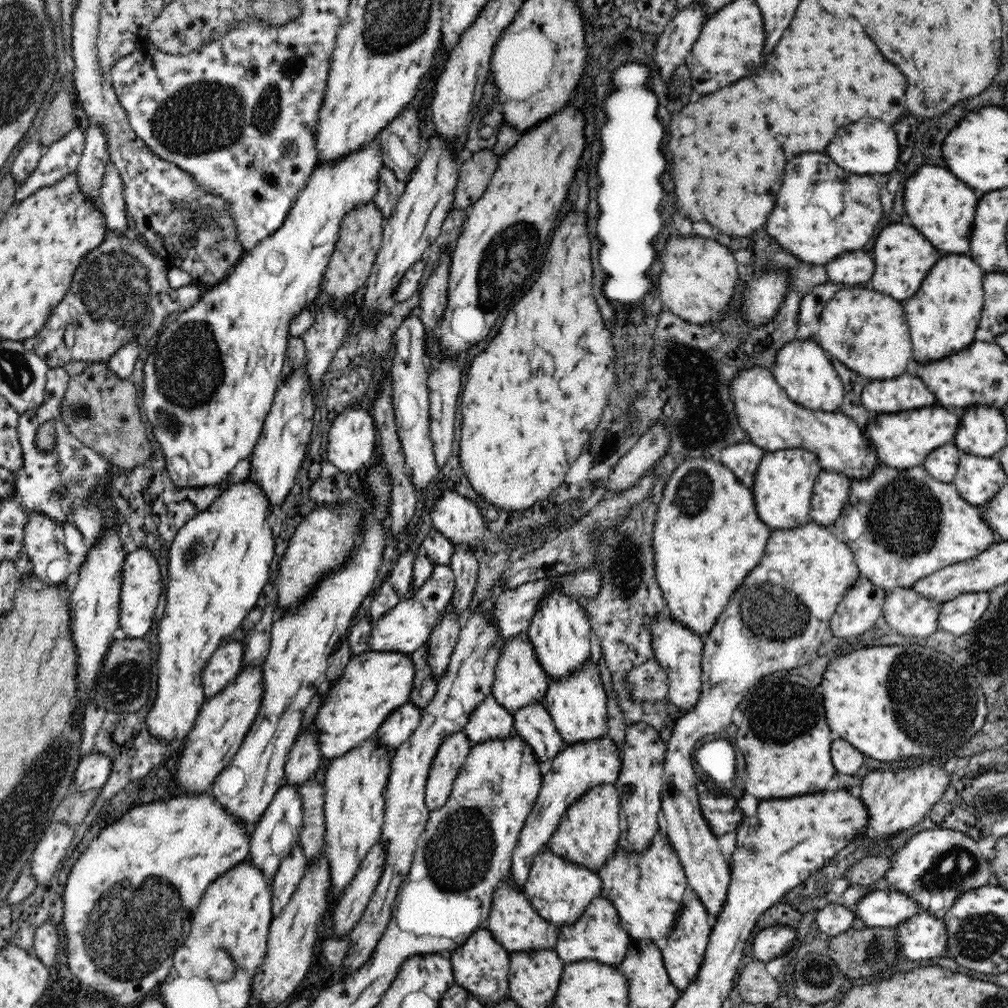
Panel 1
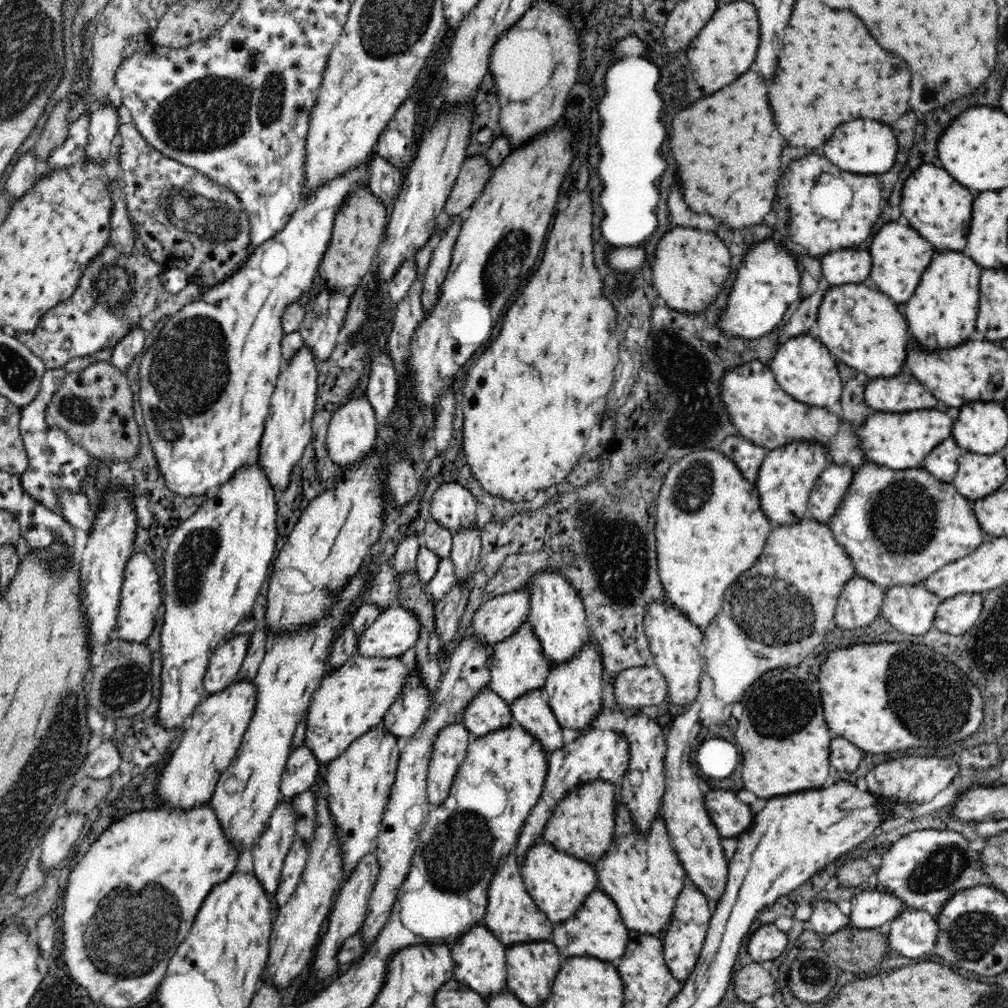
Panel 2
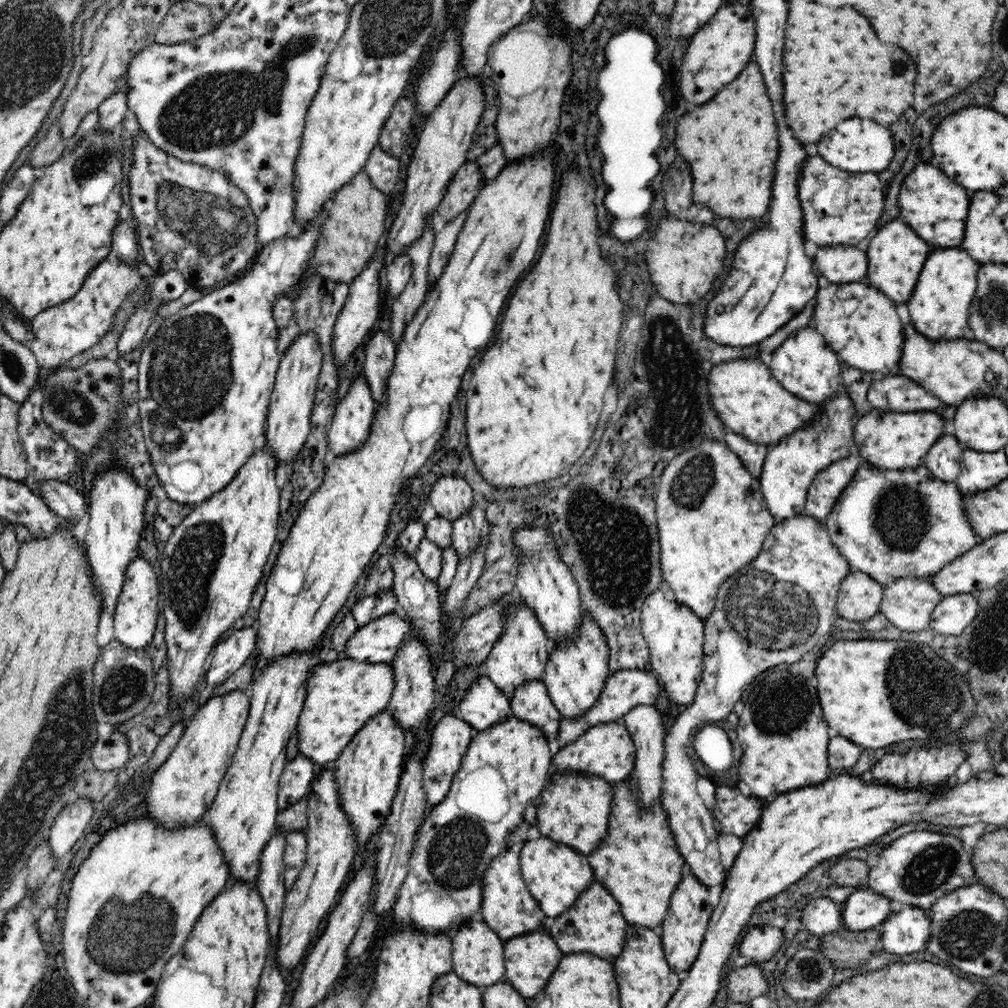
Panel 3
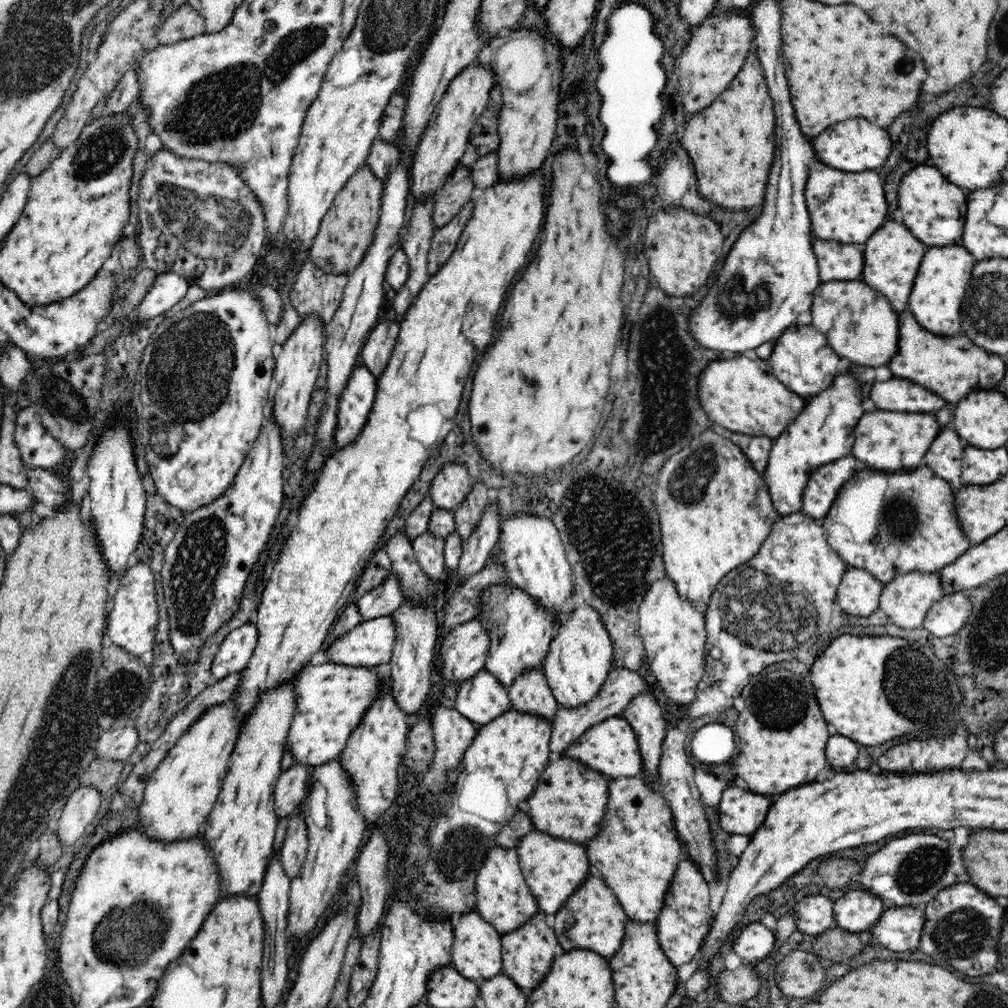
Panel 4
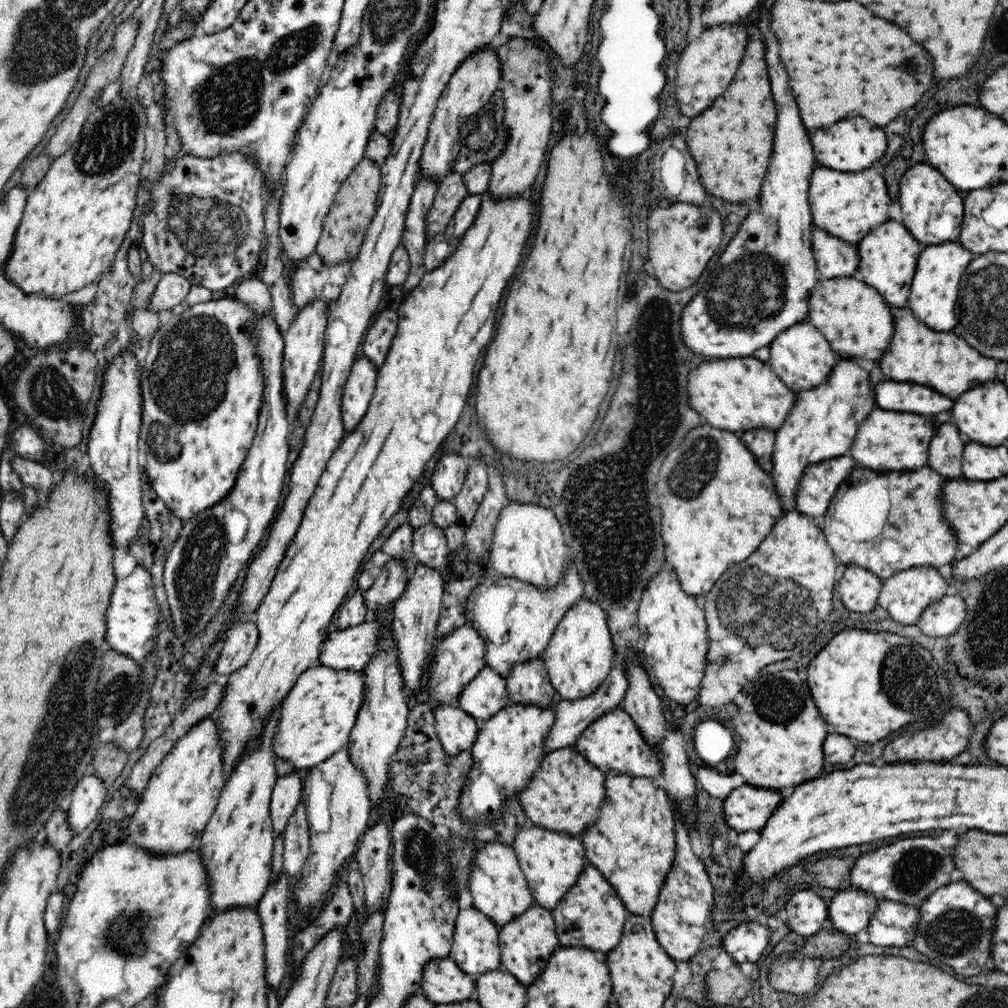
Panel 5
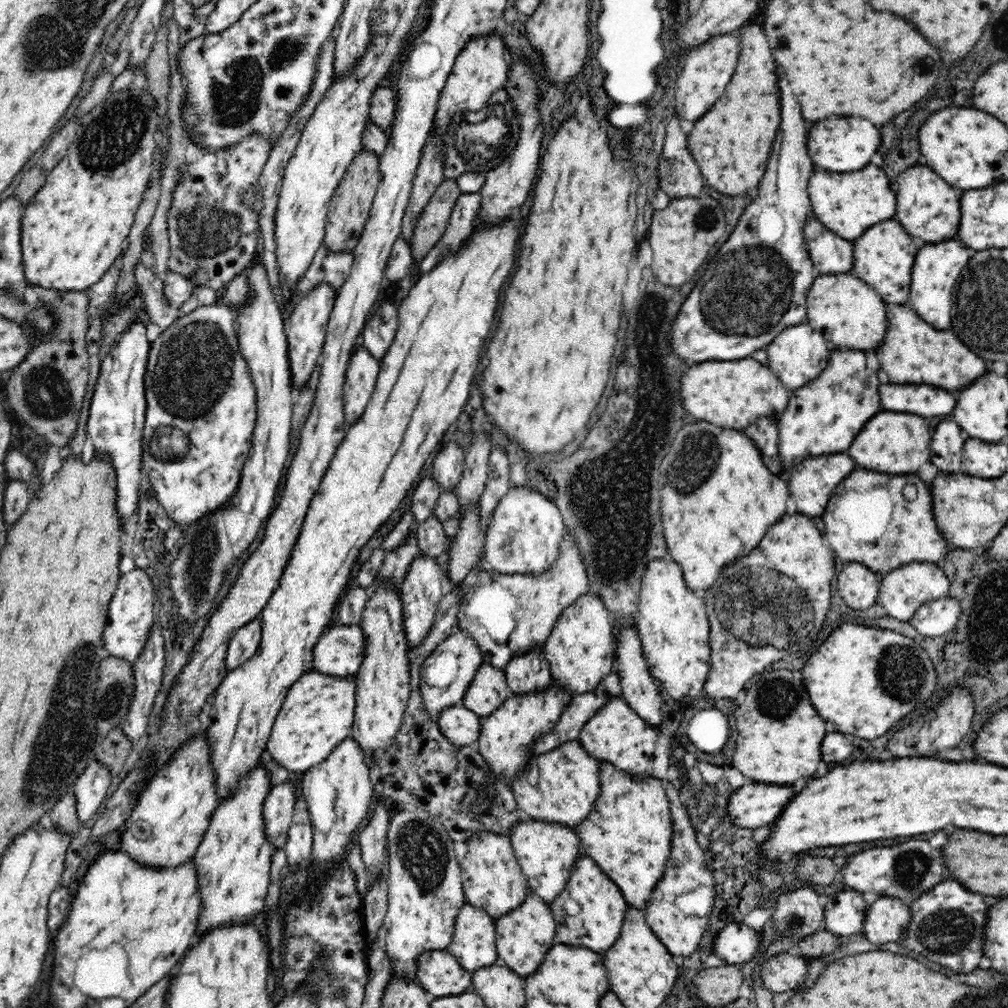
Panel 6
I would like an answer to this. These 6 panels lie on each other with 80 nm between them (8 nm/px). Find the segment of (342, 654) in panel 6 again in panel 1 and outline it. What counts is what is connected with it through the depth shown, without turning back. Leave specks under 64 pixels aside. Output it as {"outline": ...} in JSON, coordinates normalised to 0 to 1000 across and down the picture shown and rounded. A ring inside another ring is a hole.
{"outline":[[[438,560],[431,561],[429,571],[415,583],[409,585],[403,593],[398,593],[396,599],[391,601],[382,611],[379,611],[375,618],[370,621],[367,627],[367,635],[365,635],[365,645],[373,647],[395,647],[407,650],[411,645],[415,645],[417,641],[421,641],[429,629],[431,622],[435,620],[441,604],[447,599],[451,583],[451,570],[447,565],[447,562]]]}

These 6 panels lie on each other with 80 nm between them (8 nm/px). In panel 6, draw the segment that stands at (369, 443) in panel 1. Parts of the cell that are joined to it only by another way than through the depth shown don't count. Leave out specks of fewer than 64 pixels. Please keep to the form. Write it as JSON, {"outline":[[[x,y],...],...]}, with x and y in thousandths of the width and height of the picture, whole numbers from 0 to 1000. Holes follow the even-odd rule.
{"outline":[[[355,341],[347,351],[340,383],[340,406],[345,419],[350,421],[359,413],[371,389],[377,367],[378,358]]]}

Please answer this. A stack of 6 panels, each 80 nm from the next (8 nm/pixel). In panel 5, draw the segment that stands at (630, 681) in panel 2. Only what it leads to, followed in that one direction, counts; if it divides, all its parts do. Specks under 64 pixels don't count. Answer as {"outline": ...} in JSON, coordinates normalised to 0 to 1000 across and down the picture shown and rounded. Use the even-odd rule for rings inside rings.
{"outline":[[[607,663],[603,671],[597,676],[597,679],[593,681],[585,691],[569,695],[553,693],[551,697],[551,717],[547,720],[547,725],[542,730],[540,745],[547,747],[550,744],[562,742],[562,740],[568,740],[571,734],[573,734],[573,730],[587,716],[591,716],[595,710],[599,710],[601,706],[609,704],[611,700],[617,700],[623,685],[623,672],[621,672],[621,668],[619,667],[620,665]]]}

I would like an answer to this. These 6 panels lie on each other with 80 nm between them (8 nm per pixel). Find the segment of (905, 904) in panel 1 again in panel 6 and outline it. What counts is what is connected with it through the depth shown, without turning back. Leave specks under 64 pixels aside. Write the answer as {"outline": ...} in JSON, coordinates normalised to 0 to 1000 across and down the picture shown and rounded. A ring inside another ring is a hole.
{"outline":[[[843,881],[828,884],[816,893],[817,921],[842,931],[855,926],[857,905],[861,901],[863,891]]]}

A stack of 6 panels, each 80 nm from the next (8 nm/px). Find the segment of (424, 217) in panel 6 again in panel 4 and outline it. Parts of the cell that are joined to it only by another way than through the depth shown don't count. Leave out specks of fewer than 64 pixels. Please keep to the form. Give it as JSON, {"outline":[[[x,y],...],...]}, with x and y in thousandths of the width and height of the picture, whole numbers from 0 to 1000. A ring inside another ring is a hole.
{"outline":[[[454,165],[440,181],[429,212],[429,223],[433,228],[442,224],[464,200],[470,198],[473,188],[466,169],[467,166]]]}

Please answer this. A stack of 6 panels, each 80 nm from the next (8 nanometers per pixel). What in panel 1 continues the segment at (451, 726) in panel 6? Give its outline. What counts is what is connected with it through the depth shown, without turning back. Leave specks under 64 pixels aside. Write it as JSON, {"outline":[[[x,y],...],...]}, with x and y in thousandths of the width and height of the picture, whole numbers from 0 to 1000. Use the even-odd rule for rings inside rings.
{"outline":[[[450,726],[437,738],[427,760],[422,797],[426,806],[438,802],[444,794],[452,770],[466,746],[467,736],[459,726]]]}

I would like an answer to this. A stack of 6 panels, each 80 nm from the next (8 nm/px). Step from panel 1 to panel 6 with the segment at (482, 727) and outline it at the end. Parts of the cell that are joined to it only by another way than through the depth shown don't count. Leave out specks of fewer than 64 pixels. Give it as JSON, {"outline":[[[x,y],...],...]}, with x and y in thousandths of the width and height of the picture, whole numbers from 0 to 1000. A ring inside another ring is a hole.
{"outline":[[[482,657],[474,663],[470,675],[459,690],[458,699],[474,710],[486,710],[502,692],[509,690],[500,665]]]}

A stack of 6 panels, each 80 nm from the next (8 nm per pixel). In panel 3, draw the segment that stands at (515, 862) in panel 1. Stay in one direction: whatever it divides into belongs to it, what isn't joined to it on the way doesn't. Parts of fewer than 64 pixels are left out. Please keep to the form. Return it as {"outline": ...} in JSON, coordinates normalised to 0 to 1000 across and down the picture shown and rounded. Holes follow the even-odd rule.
{"outline":[[[610,715],[595,717],[584,722],[577,730],[569,736],[563,738],[550,746],[548,763],[566,764],[573,768],[586,768],[594,770],[604,776],[611,778],[613,775],[620,775],[628,765],[630,757],[630,738],[621,722]]]}

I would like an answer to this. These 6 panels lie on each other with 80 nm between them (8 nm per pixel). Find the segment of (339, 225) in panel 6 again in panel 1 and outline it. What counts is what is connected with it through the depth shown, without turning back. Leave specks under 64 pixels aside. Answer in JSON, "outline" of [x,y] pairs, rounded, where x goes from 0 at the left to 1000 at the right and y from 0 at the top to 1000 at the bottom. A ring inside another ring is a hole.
{"outline":[[[372,200],[358,203],[339,216],[335,228],[335,240],[319,272],[319,289],[323,290],[326,296],[342,298],[361,284],[379,242],[382,220]]]}

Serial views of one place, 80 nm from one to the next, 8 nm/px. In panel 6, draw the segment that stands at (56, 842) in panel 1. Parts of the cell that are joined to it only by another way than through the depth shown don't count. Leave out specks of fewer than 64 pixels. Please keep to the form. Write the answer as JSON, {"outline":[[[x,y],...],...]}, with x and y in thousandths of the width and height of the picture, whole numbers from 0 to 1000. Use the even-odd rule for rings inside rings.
{"outline":[[[91,751],[83,766],[75,773],[72,787],[75,793],[76,811],[79,818],[87,815],[97,802],[101,800],[107,780],[109,780],[110,768],[101,760],[94,751]]]}

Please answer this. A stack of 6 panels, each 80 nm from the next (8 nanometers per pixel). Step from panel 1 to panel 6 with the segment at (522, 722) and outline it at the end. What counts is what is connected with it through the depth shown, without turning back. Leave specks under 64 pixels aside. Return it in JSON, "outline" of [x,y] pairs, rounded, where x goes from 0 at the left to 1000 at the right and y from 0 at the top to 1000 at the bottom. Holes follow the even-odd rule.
{"outline":[[[540,640],[532,641],[524,649],[516,649],[502,659],[500,667],[509,689],[534,688],[546,681],[546,660],[541,657],[539,645]]]}

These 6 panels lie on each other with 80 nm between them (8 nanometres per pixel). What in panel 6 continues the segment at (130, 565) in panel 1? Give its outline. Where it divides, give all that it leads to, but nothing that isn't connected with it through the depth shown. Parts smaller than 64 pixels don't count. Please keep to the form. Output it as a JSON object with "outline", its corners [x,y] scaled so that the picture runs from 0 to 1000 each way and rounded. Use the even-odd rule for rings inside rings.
{"outline":[[[139,563],[119,572],[116,585],[109,596],[106,619],[103,622],[102,641],[115,653],[133,657],[149,633],[149,622],[155,617],[156,592],[149,571]]]}

